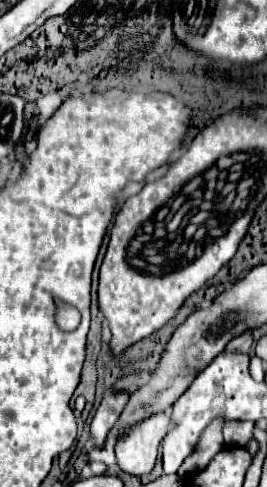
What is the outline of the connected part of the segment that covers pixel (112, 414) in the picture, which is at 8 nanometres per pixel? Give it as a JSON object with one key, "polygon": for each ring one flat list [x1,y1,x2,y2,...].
{"polygon":[[112,391,106,393,100,407,96,409,96,415,92,419,92,439,94,439,94,449,102,449,104,447,104,439,108,435,108,431,114,427,114,423,118,421,122,409,126,407,130,395,126,391]]}

